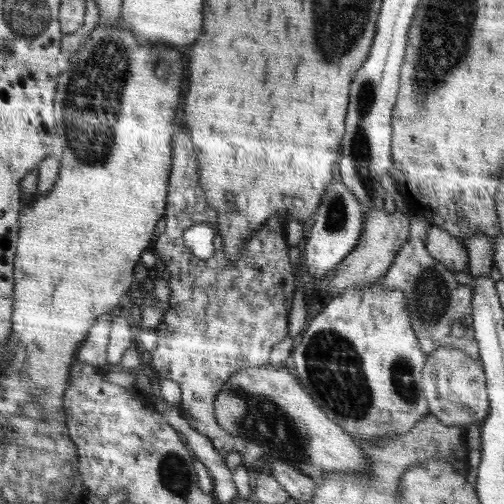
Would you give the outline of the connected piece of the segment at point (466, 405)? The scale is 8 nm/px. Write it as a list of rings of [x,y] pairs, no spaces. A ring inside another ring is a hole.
[[[442,345],[427,354],[422,372],[422,390],[429,412],[444,426],[467,427],[482,423],[489,413],[486,377],[483,365],[463,350]]]

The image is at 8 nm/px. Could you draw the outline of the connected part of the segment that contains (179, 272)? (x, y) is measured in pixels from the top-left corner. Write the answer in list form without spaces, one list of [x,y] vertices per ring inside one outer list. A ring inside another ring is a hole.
[[[186,128],[178,130],[172,152],[174,152],[174,158],[172,158],[172,169],[168,178],[168,195],[164,214],[166,230],[155,238],[154,243],[154,251],[164,264],[161,278],[164,278],[166,284],[170,286],[172,294],[165,305],[166,310],[162,320],[154,328],[157,340],[156,348],[151,352],[152,362],[160,378],[173,380],[181,388],[182,400],[178,409],[184,420],[187,420],[188,424],[197,430],[196,432],[206,436],[224,460],[228,452],[235,451],[242,454],[242,464],[256,465],[262,462],[263,450],[236,436],[230,436],[217,423],[213,403],[235,372],[240,372],[243,368],[268,365],[272,347],[288,336],[295,281],[294,269],[288,257],[289,246],[287,238],[284,237],[286,218],[278,218],[278,216],[268,218],[266,224],[260,226],[260,230],[256,230],[256,234],[252,234],[241,244],[239,257],[236,260],[226,260],[223,238],[219,234],[213,240],[215,251],[210,258],[200,259],[194,256],[184,244],[183,233],[196,224],[214,222],[214,210],[208,206],[204,198],[204,190],[200,188],[196,154],[190,140],[190,132]]]

